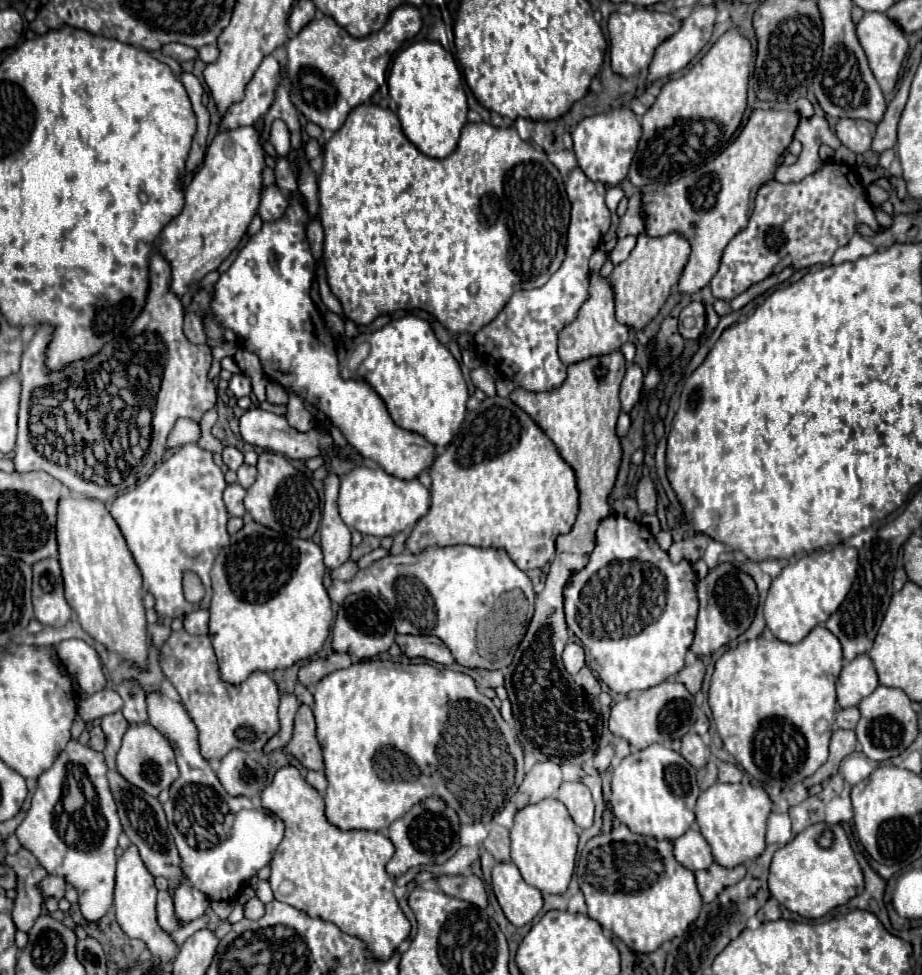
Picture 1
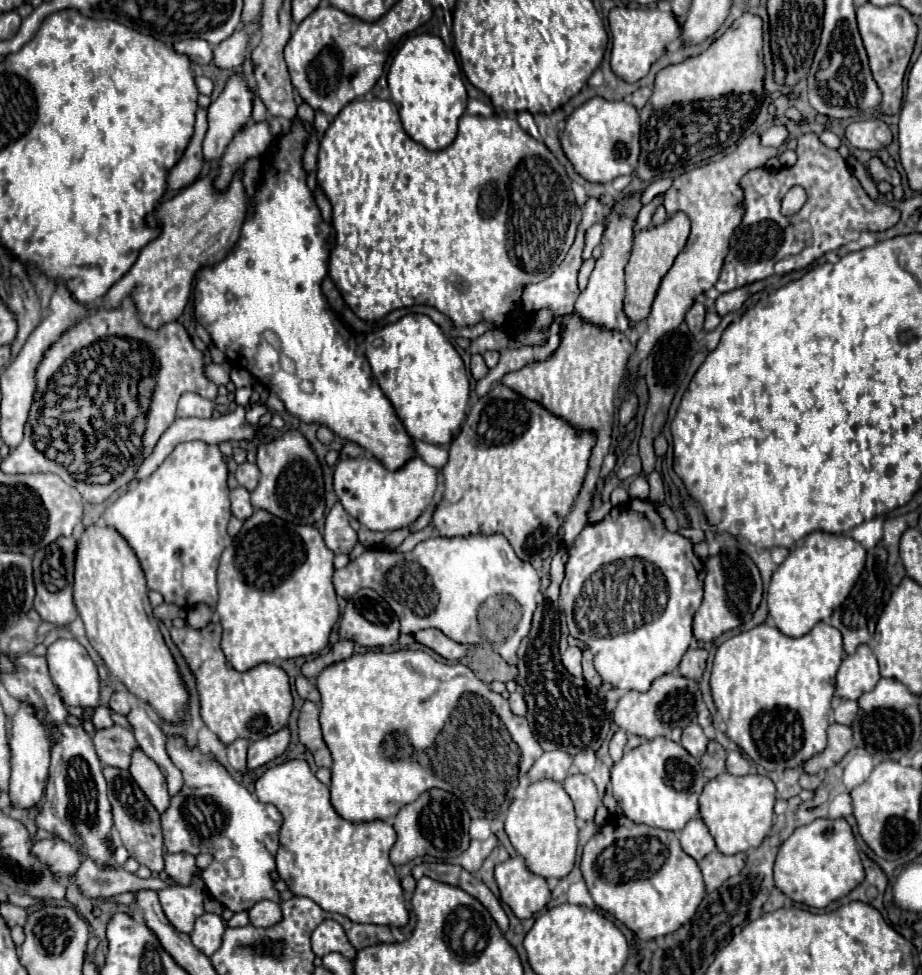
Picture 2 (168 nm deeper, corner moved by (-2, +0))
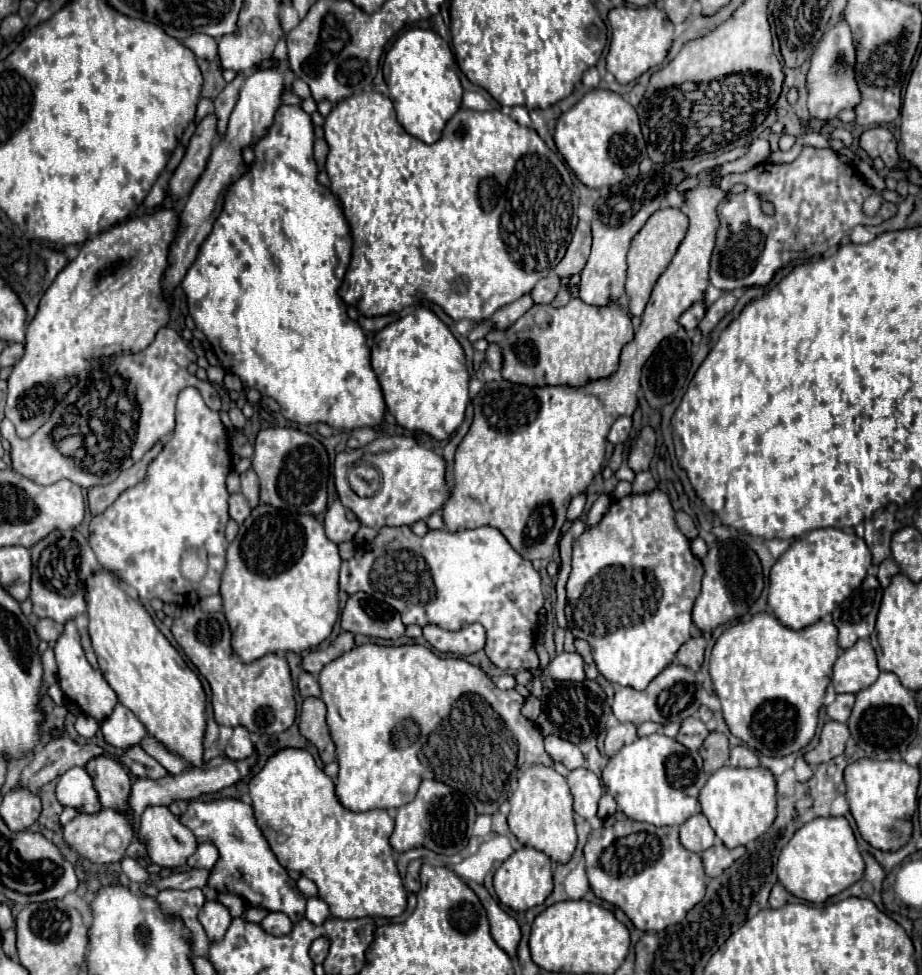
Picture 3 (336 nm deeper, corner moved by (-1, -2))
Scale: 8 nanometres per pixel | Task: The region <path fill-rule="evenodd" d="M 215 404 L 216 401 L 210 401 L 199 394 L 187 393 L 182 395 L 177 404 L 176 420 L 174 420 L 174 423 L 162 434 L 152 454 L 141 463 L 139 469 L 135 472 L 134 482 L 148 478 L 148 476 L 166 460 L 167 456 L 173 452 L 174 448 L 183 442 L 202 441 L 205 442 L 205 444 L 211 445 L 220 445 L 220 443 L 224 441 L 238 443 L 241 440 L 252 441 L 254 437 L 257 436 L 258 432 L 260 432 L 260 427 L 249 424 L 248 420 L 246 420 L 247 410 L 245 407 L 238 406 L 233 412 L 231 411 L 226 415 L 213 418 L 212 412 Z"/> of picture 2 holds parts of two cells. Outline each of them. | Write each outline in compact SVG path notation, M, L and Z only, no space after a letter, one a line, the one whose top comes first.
M187 393L177 404L177 417L210 418L216 401L210 401L199 394Z
M238 406L233 412L231 411L218 418L176 417L174 423L166 429L166 432L158 440L152 454L148 458L145 458L139 469L137 469L137 472L135 472L134 482L148 478L166 460L167 456L173 452L174 448L183 442L202 441L205 444L220 445L224 441L231 441L233 443L238 443L241 440L252 441L258 432L260 432L261 428L248 423L248 420L246 420L246 411L245 407Z

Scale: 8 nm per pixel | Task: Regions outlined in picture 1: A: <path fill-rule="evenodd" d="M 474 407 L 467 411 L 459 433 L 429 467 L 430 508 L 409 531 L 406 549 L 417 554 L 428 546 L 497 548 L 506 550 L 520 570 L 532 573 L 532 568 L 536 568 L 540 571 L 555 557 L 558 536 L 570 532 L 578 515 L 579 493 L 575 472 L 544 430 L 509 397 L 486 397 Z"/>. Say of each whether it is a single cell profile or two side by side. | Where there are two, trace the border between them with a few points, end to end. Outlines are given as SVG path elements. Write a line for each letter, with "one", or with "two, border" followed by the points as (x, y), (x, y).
A: one

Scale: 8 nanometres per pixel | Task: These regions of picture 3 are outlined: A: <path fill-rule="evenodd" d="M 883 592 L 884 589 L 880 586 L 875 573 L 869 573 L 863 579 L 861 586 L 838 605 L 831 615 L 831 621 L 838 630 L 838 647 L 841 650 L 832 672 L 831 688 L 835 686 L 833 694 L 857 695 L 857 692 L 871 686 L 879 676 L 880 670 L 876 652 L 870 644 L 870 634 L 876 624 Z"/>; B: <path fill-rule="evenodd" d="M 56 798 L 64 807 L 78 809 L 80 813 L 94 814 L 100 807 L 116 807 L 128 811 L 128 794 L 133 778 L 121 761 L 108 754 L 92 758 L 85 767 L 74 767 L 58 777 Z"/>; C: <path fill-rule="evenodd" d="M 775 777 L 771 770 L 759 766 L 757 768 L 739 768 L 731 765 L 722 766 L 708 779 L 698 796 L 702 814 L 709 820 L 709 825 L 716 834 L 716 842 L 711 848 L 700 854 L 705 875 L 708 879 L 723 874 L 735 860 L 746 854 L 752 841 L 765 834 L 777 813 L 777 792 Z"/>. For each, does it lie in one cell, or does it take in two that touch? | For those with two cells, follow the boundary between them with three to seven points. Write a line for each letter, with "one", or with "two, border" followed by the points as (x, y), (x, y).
A: two, border (869, 639), (857, 639), (849, 647), (841, 650)
B: two, border (85, 767), (84, 769), (91, 778), (91, 784), (97, 794), (100, 806)
C: two, border (716, 839), (722, 841), (727, 846), (746, 846)

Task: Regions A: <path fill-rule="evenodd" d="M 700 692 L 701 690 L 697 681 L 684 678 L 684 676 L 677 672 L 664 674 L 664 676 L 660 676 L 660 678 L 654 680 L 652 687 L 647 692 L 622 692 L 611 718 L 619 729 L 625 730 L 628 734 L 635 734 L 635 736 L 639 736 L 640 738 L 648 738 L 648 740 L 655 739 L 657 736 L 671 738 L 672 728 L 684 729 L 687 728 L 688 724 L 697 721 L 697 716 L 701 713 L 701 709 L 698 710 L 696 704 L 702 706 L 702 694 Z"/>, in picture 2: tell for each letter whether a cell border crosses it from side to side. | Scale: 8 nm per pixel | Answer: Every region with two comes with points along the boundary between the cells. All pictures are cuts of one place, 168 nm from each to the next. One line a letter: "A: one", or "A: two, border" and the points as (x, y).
A: one

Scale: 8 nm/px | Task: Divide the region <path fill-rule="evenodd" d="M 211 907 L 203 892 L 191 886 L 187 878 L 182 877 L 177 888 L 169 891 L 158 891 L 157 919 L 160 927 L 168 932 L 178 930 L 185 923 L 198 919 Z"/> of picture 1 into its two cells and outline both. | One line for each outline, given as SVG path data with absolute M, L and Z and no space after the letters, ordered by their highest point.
M185 876L179 881L177 888L171 890L171 893L179 921L189 923L196 920L205 914L207 908L211 907L208 897L198 891L198 888L191 886Z
M171 890L158 891L156 911L160 927L168 932L178 930L185 924L185 921L179 921L179 917L176 915Z

